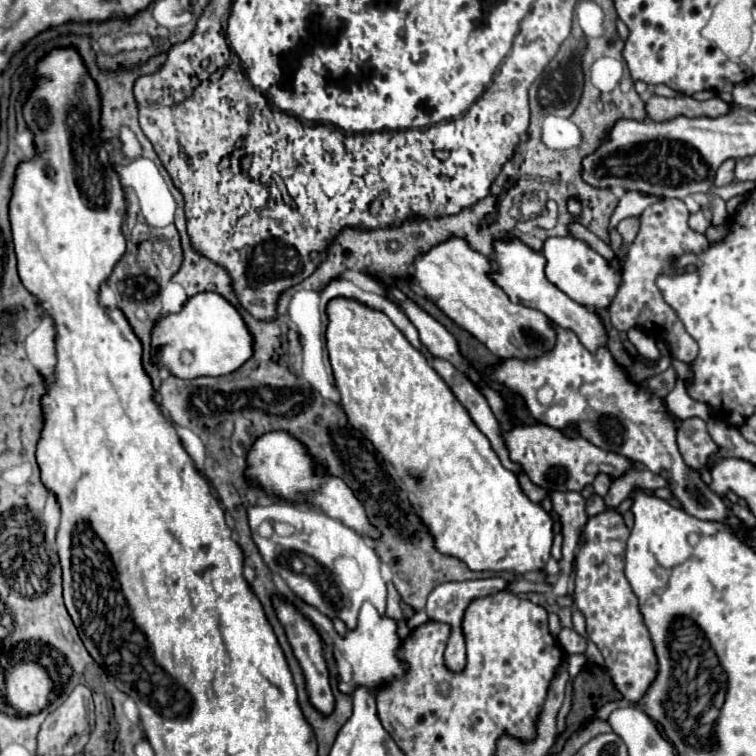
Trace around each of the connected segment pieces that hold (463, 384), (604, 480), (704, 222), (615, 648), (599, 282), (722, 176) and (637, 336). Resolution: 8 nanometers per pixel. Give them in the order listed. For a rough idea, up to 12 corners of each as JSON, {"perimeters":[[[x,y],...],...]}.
{"perimeters":[[[449,361],[433,369],[491,441],[503,467],[523,473],[509,459],[499,421],[481,391]],[[599,473],[593,489],[599,497],[605,497],[611,477]],[[703,207],[689,217],[689,227],[705,233],[711,225],[711,209]],[[613,507],[587,519],[575,605],[615,689],[639,705],[659,665],[623,573]],[[575,237],[547,239],[547,279],[605,309],[621,273]],[[727,159],[715,177],[715,187],[729,185],[735,177],[735,159]],[[633,327],[629,341],[643,357],[659,359],[659,349],[649,333]]]}

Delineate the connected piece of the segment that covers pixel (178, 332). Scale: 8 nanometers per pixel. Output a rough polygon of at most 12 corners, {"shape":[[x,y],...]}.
{"shape":[[199,293],[151,331],[155,363],[219,377],[253,355],[221,295]]}

